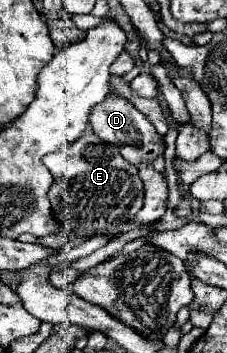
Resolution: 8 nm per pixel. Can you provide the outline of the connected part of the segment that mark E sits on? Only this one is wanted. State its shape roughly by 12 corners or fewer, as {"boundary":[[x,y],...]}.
{"boundary":[[87,133],[43,157],[53,219],[113,235],[143,207],[139,169]]}

